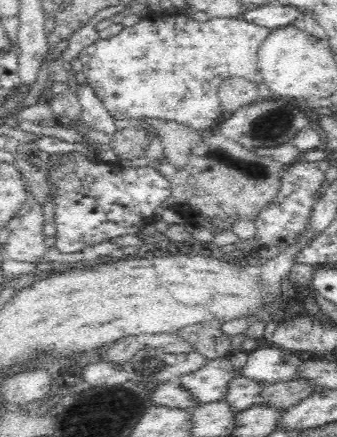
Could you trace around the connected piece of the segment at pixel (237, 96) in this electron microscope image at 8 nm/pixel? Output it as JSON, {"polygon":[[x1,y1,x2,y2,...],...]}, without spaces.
{"polygon":[[229,77,219,85,220,121,238,108,247,106,261,97,257,94,257,83,241,77]]}

